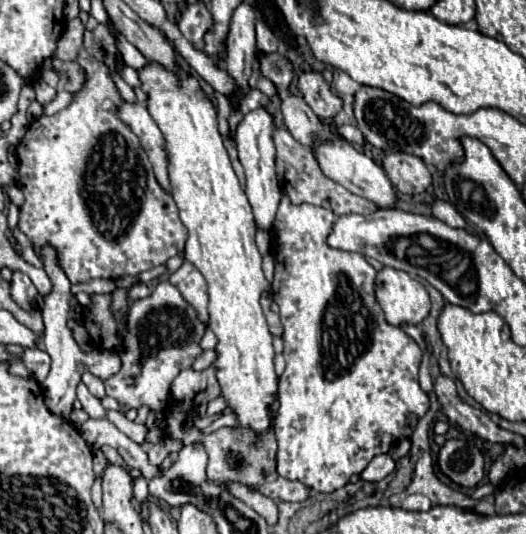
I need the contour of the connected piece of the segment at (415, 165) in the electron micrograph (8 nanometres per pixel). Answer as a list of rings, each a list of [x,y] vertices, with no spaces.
[[[390,152],[384,158],[382,168],[394,188],[402,194],[420,194],[432,184],[432,174],[426,164],[418,156],[406,152]]]

